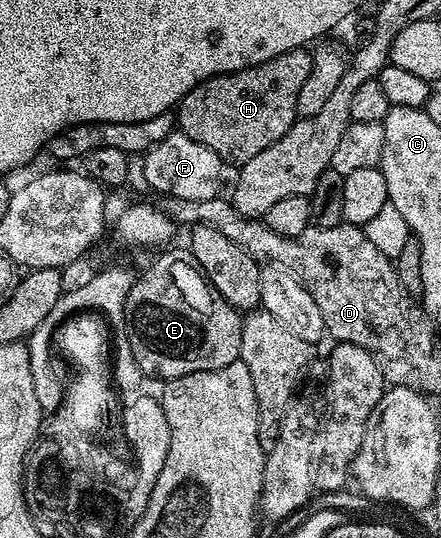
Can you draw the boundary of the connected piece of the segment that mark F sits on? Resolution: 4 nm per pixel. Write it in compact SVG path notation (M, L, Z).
M173 132L161 144L142 155L143 178L159 193L159 196L170 196L181 200L209 200L220 193L219 181L223 178L225 163L205 144L189 140L189 136Z

